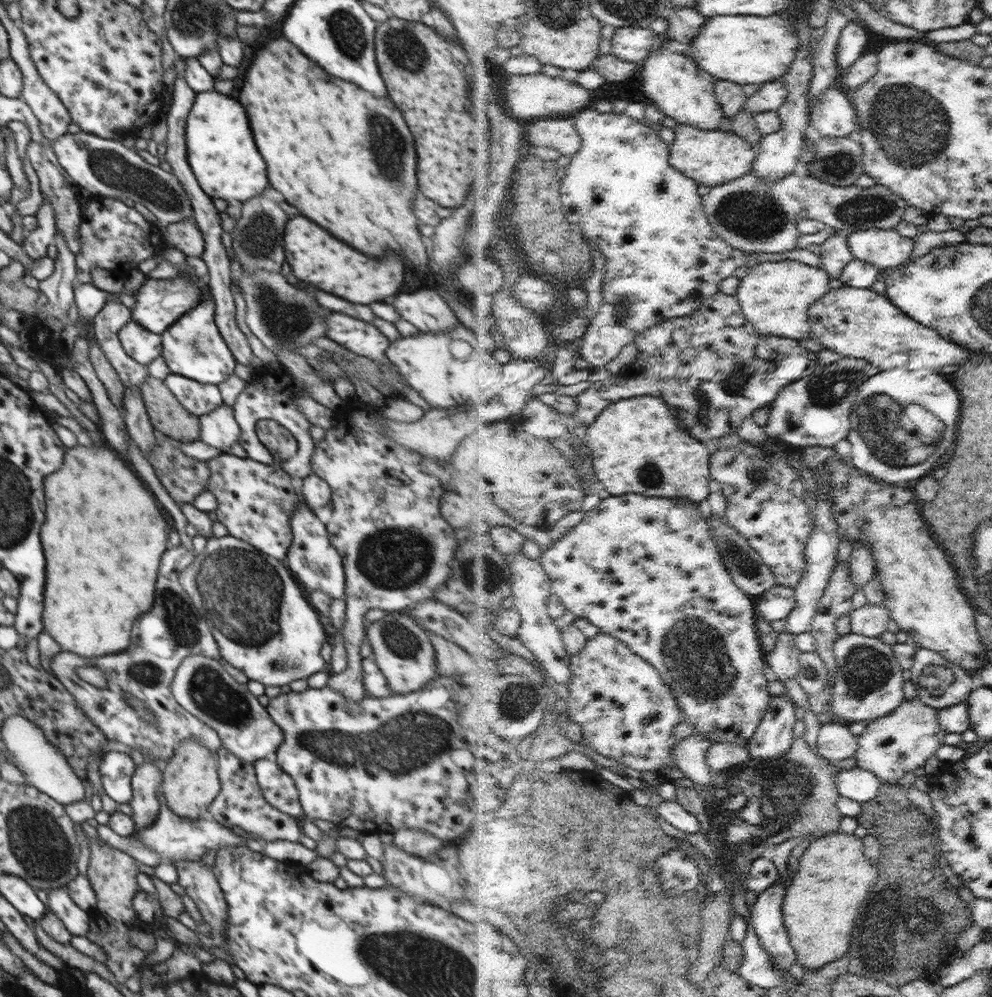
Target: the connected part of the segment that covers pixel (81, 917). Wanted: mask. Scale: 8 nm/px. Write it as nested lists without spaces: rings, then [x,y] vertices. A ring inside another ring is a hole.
[[[62,887],[48,891],[47,910],[62,920],[71,935],[85,936],[88,932],[90,913],[80,909]]]

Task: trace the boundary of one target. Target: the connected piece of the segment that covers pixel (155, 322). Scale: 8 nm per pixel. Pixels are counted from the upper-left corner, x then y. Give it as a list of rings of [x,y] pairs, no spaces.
[[[180,276],[170,279],[147,278],[134,292],[136,303],[134,308],[130,309],[131,320],[142,325],[146,330],[161,335],[170,325],[180,319],[180,316],[196,307],[202,301],[202,295],[204,295],[202,288],[194,286],[188,278]]]

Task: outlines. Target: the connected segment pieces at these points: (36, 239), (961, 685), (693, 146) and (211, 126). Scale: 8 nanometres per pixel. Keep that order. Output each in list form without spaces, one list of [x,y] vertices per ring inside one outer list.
[[[43,198],[43,204],[36,212],[38,226],[28,232],[23,239],[23,249],[33,259],[47,256],[47,248],[54,244],[56,236],[56,214],[50,204]]]
[[[918,646],[916,664],[911,672],[913,673],[912,682],[917,688],[919,700],[935,709],[951,707],[968,700],[968,695],[974,688],[974,682],[969,671],[956,663],[950,662],[935,650],[926,647]]]
[[[678,125],[675,132],[677,138],[672,145],[672,163],[699,184],[717,187],[741,179],[756,167],[759,150],[731,128],[706,131],[691,125]]]
[[[215,91],[198,93],[195,97],[192,109],[187,116],[186,122],[186,158],[188,164],[200,184],[200,188],[210,196],[210,198],[222,198],[228,200],[228,204],[235,203],[230,200],[240,200],[239,205],[244,200],[260,194],[262,190],[268,188],[268,178],[266,178],[266,164],[260,156],[260,152],[256,150],[250,126],[248,126],[248,118],[246,118],[246,110],[232,98]]]

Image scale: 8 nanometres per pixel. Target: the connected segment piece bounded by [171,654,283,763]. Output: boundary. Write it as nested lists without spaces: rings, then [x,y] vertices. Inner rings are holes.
[[[198,654],[186,657],[176,671],[171,692],[186,711],[216,730],[224,748],[246,763],[273,758],[282,744],[282,729],[272,721],[266,707],[248,691],[246,685],[236,683],[235,679],[227,674],[225,666],[220,661]]]

